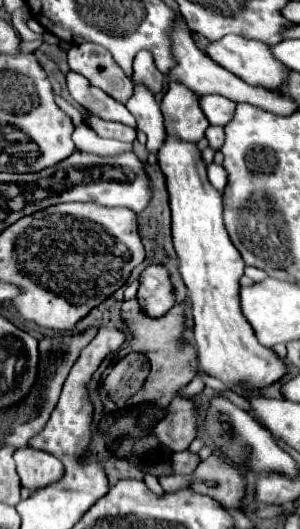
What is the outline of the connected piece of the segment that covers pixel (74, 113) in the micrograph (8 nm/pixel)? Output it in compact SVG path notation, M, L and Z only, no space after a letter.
M55 94L55 102L57 102L57 106L71 118L71 122L73 122L73 126L79 126L79 124L83 124L83 116L81 116L81 112L73 106L73 104L69 104L63 96L57 96Z

